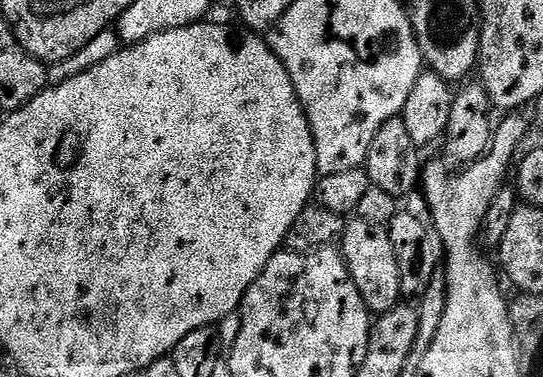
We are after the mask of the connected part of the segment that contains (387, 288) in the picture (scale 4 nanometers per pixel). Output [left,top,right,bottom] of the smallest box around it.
[339,220,402,314]

